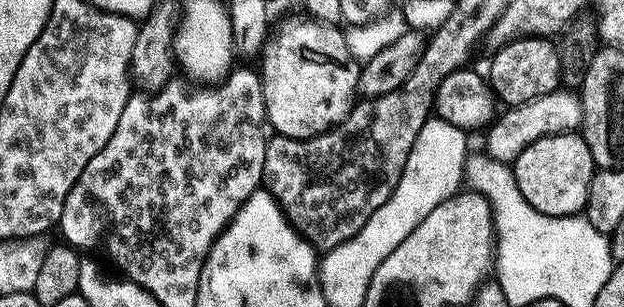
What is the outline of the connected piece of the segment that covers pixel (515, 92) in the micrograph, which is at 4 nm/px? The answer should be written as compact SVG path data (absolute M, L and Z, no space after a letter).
M522 36L508 42L492 55L487 81L496 97L505 101L506 107L518 106L535 96L549 94L562 85L561 50L553 47L548 37Z

